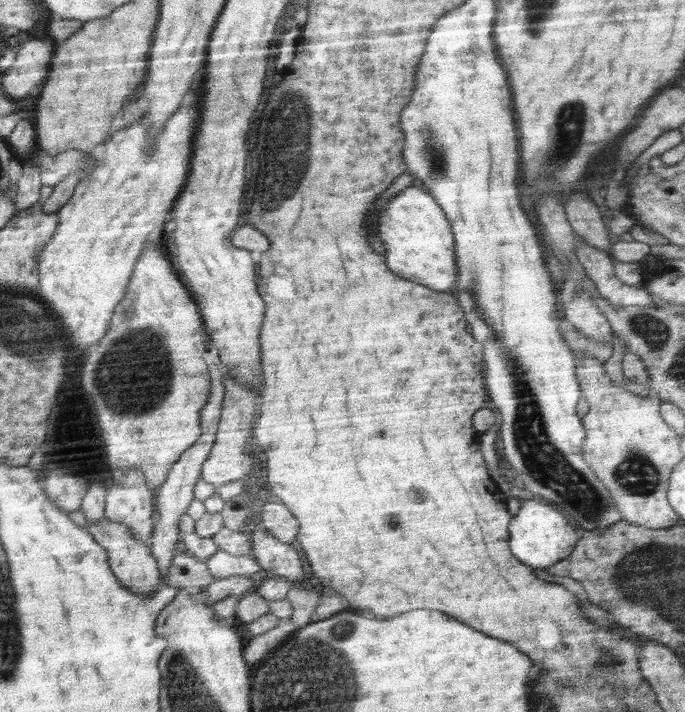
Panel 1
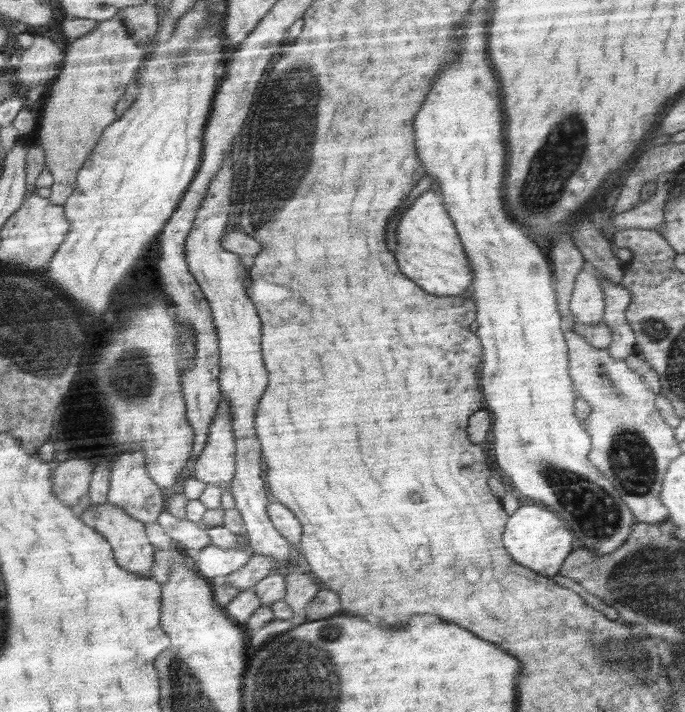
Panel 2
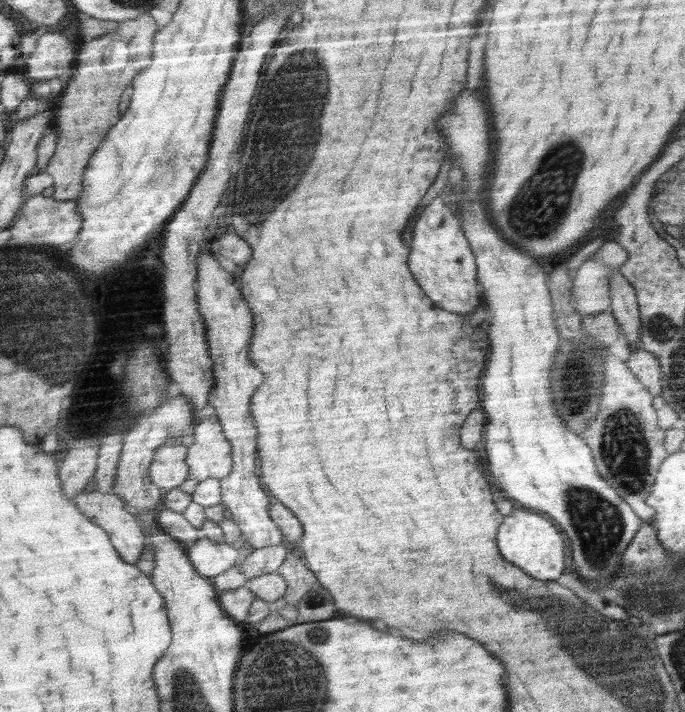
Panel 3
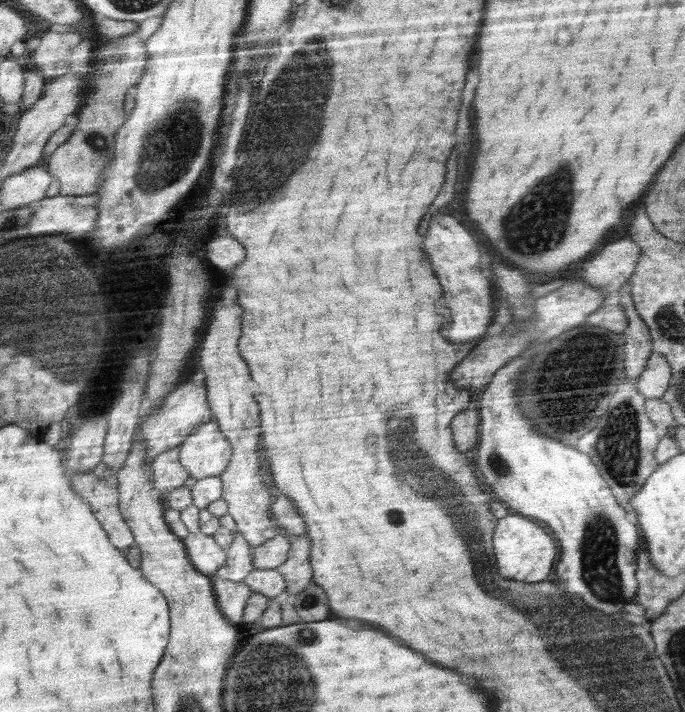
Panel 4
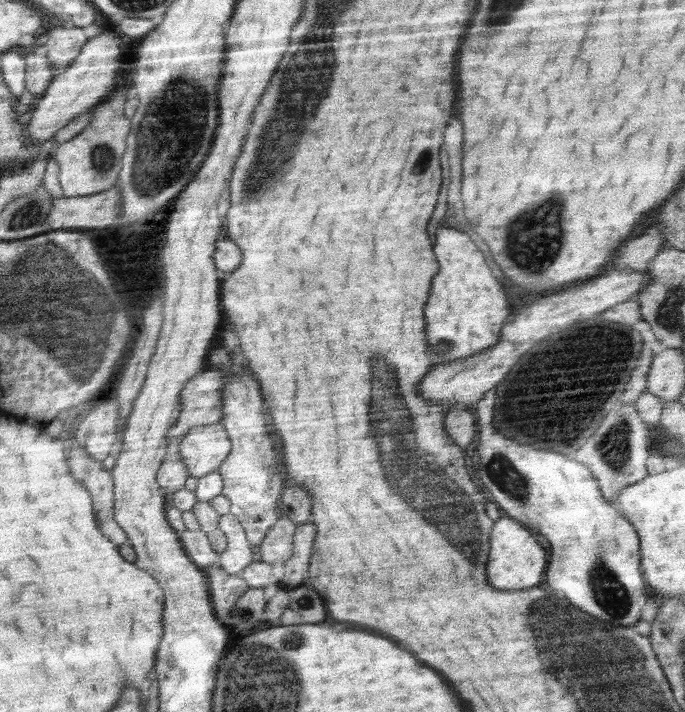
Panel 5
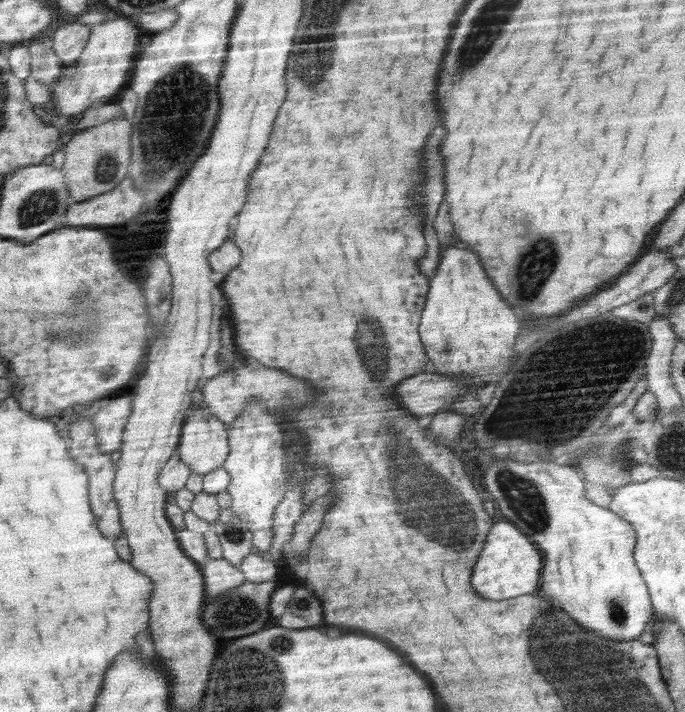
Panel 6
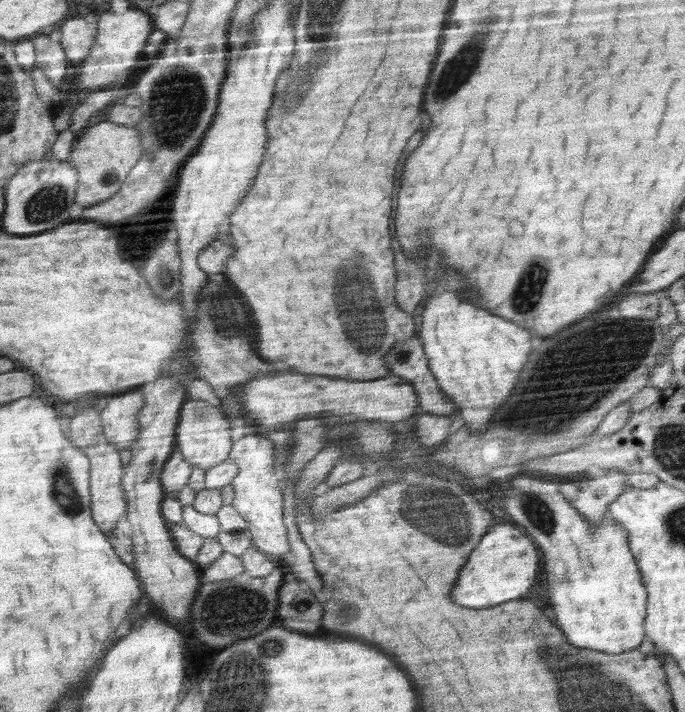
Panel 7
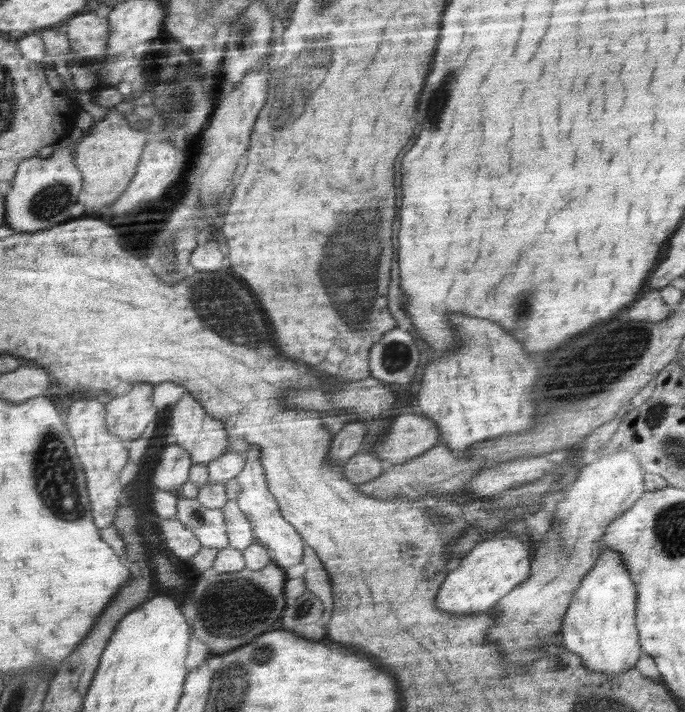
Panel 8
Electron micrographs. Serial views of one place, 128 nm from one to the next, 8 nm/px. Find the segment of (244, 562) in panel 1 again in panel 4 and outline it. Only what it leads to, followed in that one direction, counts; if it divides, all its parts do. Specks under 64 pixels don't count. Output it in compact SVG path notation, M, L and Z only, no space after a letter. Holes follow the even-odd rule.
M198 532L189 533L184 540L189 549L190 560L193 560L200 572L213 575L226 564L226 551L212 537Z

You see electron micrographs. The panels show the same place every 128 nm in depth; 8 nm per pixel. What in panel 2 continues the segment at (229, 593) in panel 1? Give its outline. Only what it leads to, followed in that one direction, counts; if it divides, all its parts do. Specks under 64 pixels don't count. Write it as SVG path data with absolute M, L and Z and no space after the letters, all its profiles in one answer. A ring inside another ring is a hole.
M252 553L250 560L240 570L236 570L236 572L221 578L216 577L214 586L226 584L226 586L234 586L234 588L238 588L240 591L251 589L257 582L269 575L270 569L274 566L277 565L272 558Z

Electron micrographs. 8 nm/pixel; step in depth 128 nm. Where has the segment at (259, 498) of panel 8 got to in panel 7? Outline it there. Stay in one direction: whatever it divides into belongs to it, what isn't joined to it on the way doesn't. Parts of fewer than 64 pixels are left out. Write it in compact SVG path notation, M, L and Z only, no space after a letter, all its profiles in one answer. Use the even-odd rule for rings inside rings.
M258 433L248 434L233 442L232 451L229 453L229 460L238 468L237 476L229 485L234 490L234 497L231 505L236 512L246 520L249 532L252 536L253 546L267 555L274 554L274 559L280 558L282 554L288 552L288 530L284 528L284 512L282 512L282 490L276 480L276 470L274 470L274 441L268 437L262 437Z

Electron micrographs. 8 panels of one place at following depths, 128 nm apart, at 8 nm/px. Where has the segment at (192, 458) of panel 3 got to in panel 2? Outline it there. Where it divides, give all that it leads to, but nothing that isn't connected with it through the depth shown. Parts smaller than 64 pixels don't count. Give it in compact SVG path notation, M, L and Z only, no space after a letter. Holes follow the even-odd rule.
M224 399L208 432L208 442L193 468L193 476L208 485L228 486L236 476L237 440L234 439L230 403Z

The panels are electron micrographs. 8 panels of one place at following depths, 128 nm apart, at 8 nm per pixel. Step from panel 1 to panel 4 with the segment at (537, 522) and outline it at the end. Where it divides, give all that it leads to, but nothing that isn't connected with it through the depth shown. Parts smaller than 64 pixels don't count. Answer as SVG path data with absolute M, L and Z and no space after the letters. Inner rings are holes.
M518 513L502 518L497 528L498 532L494 532L493 550L496 552L500 575L528 583L546 581L561 551L558 550L558 544L554 542L552 534L532 522L530 517Z

